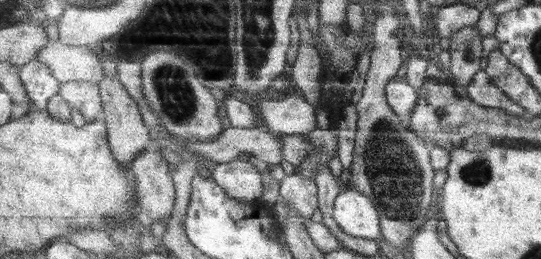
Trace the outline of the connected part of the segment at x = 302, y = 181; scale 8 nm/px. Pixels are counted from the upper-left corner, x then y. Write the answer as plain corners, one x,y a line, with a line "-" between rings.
293,173
285,176
279,181
279,194
284,199
284,203
292,205
303,217
309,219
319,208
318,202
318,183
315,178
303,177
300,173

